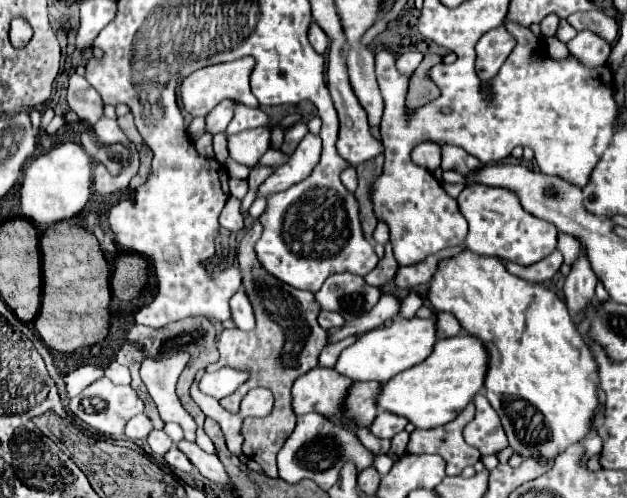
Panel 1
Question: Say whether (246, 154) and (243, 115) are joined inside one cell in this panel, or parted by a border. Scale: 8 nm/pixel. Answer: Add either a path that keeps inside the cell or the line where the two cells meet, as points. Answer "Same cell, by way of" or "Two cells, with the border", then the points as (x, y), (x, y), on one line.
Two cells, with the border (227, 138), (230, 137), (230, 135), (235, 135), (236, 133), (245, 130), (257, 129), (258, 127), (265, 127), (268, 130), (271, 130)

